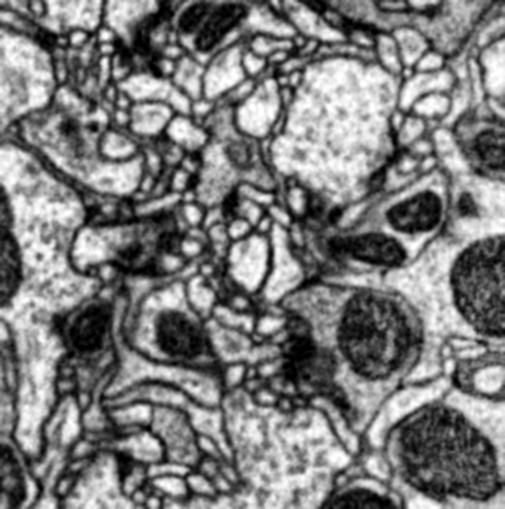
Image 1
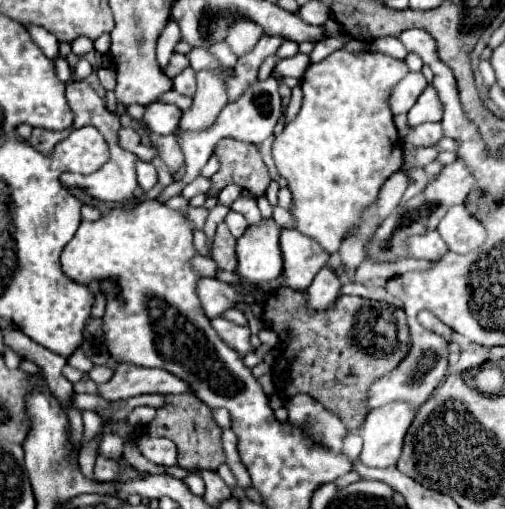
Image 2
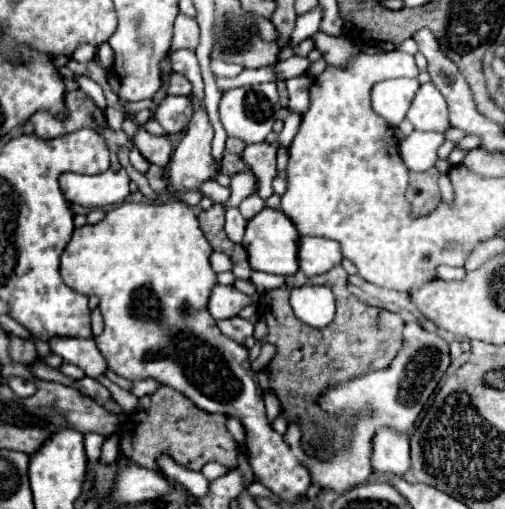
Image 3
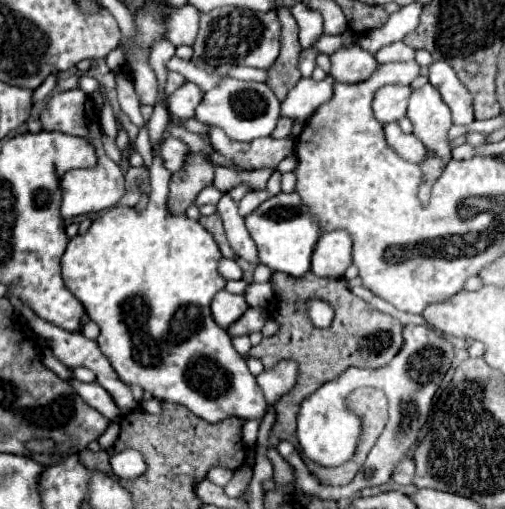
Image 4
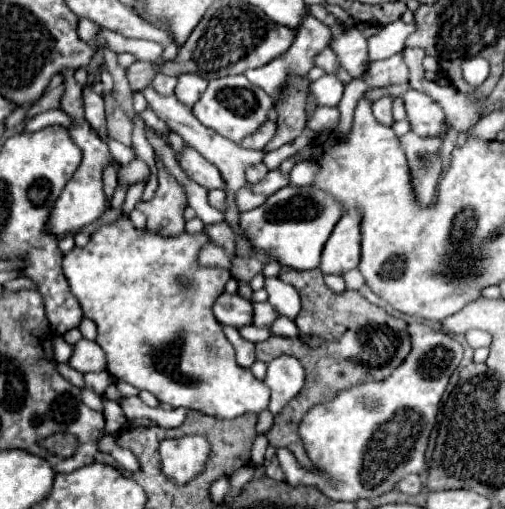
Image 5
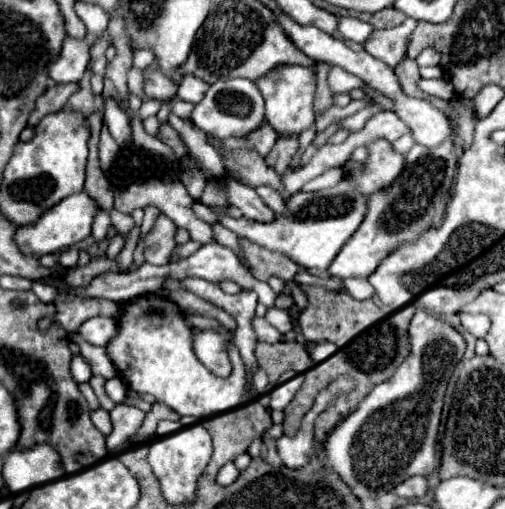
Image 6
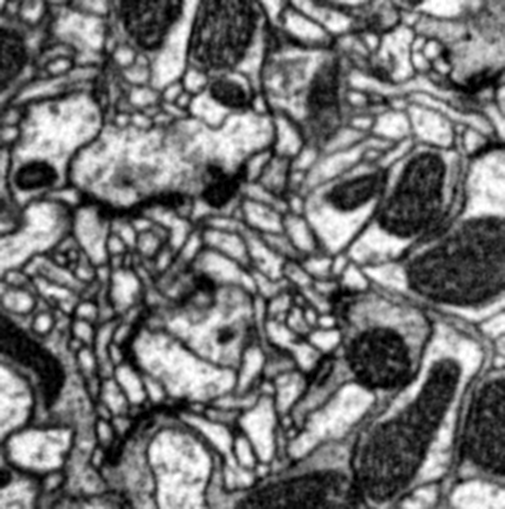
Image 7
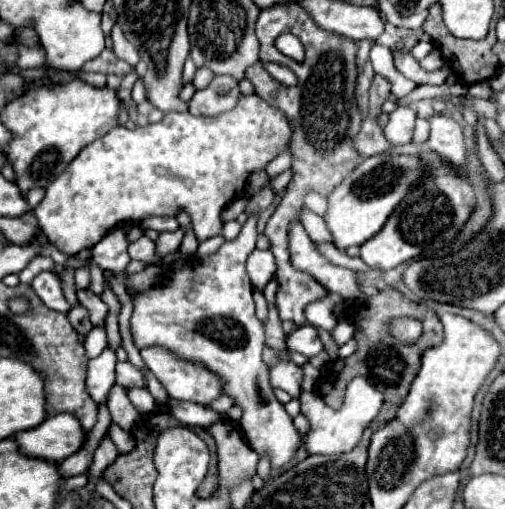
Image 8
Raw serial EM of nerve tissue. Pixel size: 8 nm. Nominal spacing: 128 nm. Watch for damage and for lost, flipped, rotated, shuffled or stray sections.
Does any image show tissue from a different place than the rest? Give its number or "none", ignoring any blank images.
none

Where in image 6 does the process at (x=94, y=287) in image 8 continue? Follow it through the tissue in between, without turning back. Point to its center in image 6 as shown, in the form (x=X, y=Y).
(x=102, y=222)

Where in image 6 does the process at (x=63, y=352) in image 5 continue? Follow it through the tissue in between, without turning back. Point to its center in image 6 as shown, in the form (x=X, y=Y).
(x=81, y=373)

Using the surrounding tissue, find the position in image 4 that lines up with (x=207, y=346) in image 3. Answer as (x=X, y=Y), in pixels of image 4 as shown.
(x=207, y=346)

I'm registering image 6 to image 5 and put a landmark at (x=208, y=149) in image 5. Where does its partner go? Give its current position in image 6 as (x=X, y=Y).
(x=211, y=154)

